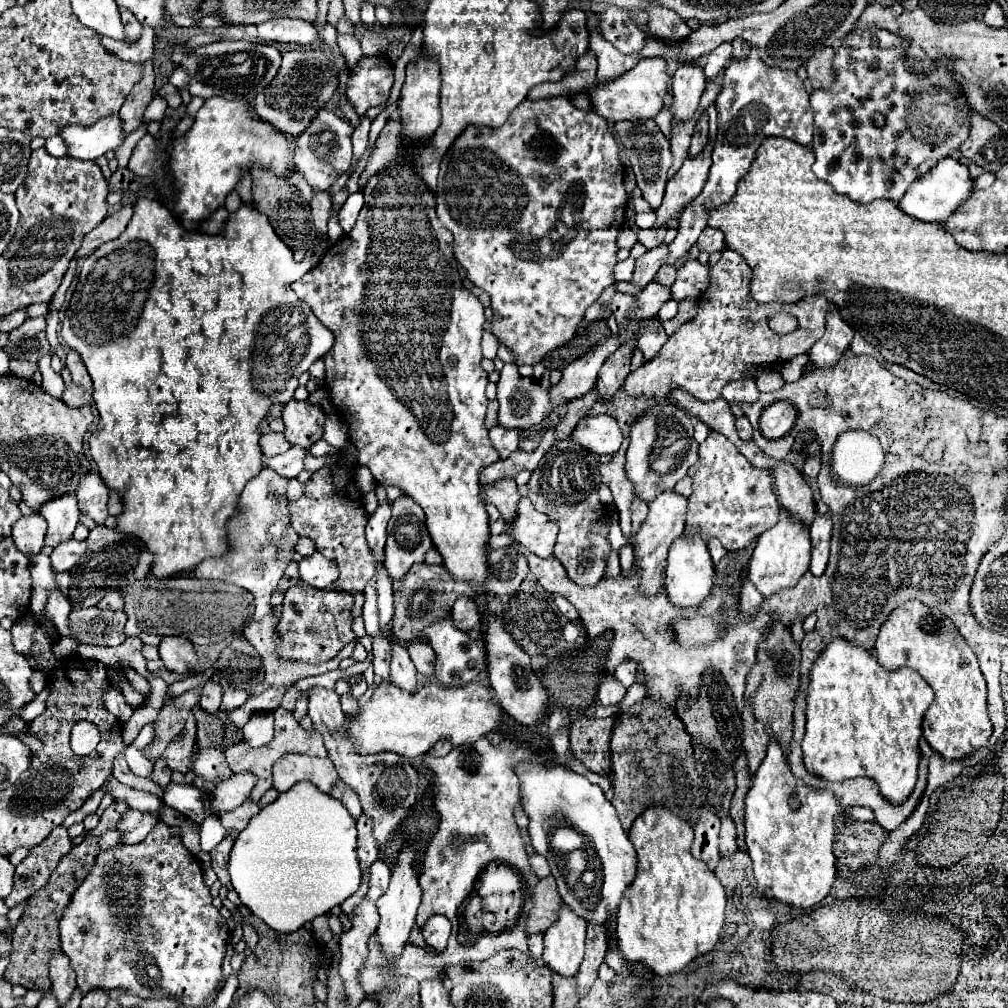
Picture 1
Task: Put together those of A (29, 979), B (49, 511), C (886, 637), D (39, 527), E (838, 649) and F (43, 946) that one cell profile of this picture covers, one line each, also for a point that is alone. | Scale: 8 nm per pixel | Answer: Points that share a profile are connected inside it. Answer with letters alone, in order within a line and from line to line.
A F
B
C
D
E

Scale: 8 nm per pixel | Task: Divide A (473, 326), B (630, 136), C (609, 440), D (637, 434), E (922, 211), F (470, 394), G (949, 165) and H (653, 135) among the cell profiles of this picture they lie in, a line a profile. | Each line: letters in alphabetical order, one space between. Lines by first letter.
A F
B H
C
D
E G

